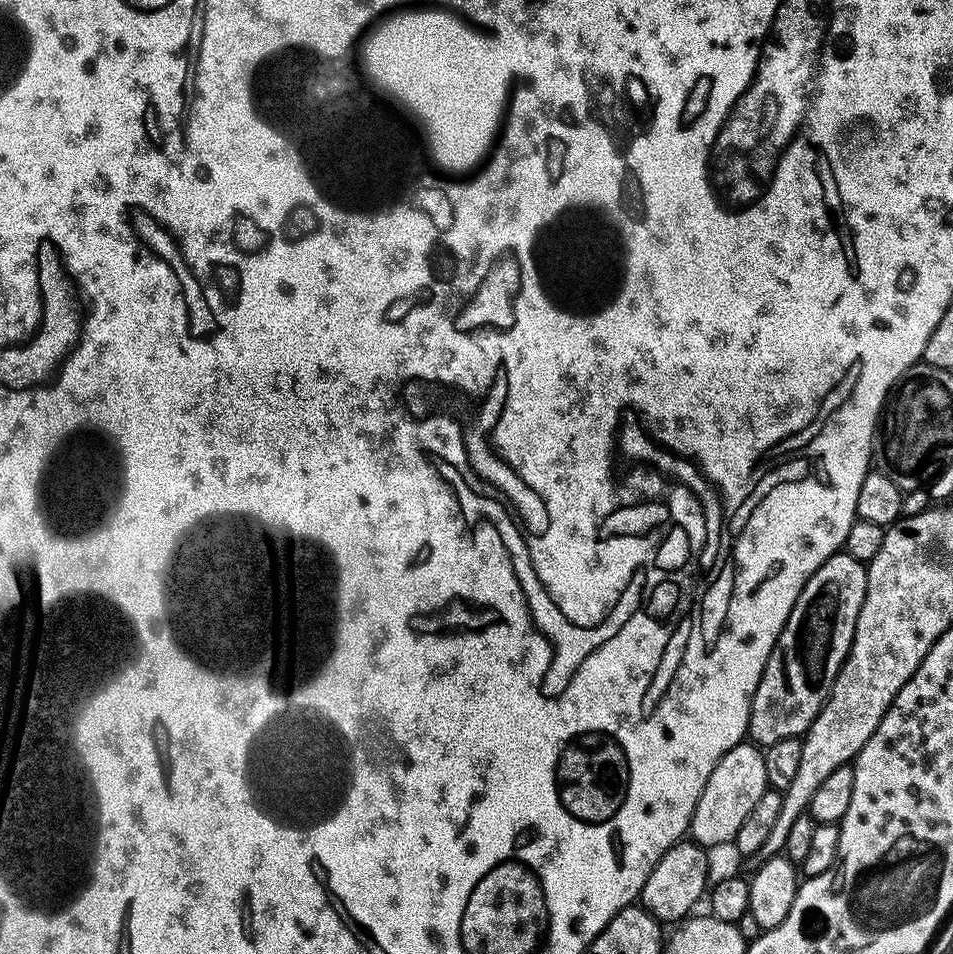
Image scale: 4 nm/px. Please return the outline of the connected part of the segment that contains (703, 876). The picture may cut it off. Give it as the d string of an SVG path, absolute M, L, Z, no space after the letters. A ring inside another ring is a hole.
M688 838L666 850L666 854L662 854L658 866L650 870L650 878L646 878L646 886L642 886L639 898L639 903L655 920L683 921L693 911L691 908L699 900L701 903L705 899L706 889L710 884L707 855L709 856L709 853L701 845Z

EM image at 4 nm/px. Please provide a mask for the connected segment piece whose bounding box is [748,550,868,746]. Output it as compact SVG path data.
M841 550L804 583L798 602L794 602L794 610L766 662L758 690L752 696L748 736L757 745L803 737L814 722L848 656L858 614L866 598L867 581L867 567Z

